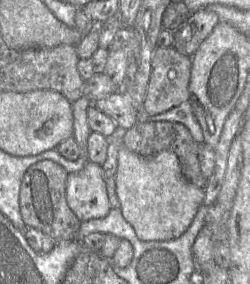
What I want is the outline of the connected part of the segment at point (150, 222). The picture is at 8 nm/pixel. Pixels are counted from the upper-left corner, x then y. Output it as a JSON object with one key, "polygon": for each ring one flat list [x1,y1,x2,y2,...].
{"polygon":[[120,143,115,183,119,209,142,241,170,241,180,237,190,226,205,198,203,188,188,183,184,178,178,157,170,150,161,151,154,157,142,157]]}

